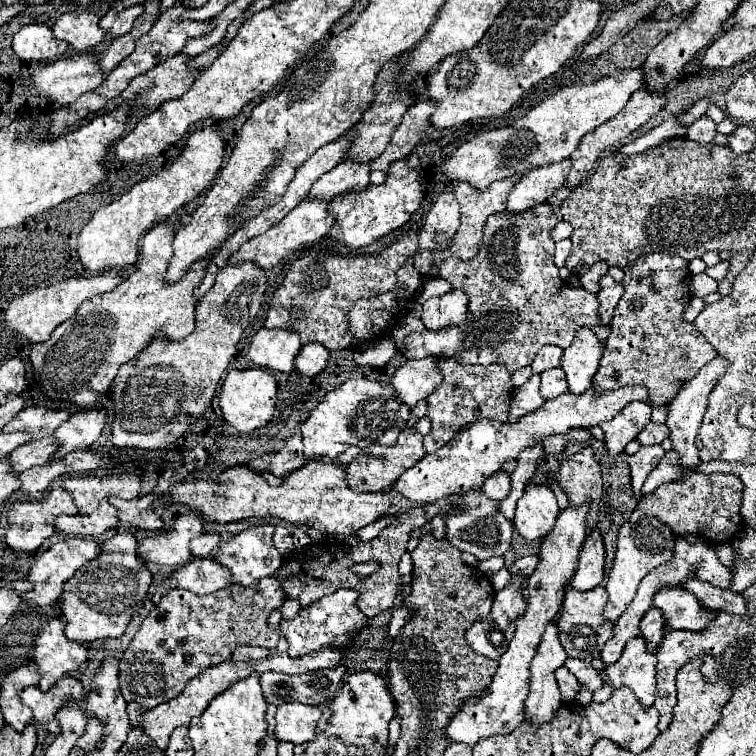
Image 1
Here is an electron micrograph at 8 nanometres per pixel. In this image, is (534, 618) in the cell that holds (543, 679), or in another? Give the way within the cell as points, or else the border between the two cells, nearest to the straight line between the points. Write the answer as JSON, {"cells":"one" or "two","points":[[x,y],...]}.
{"cells":"two","points":[[526,720],[525,701],[529,694],[531,661],[537,654],[539,643],[543,638],[547,625],[553,621],[561,608]]}

